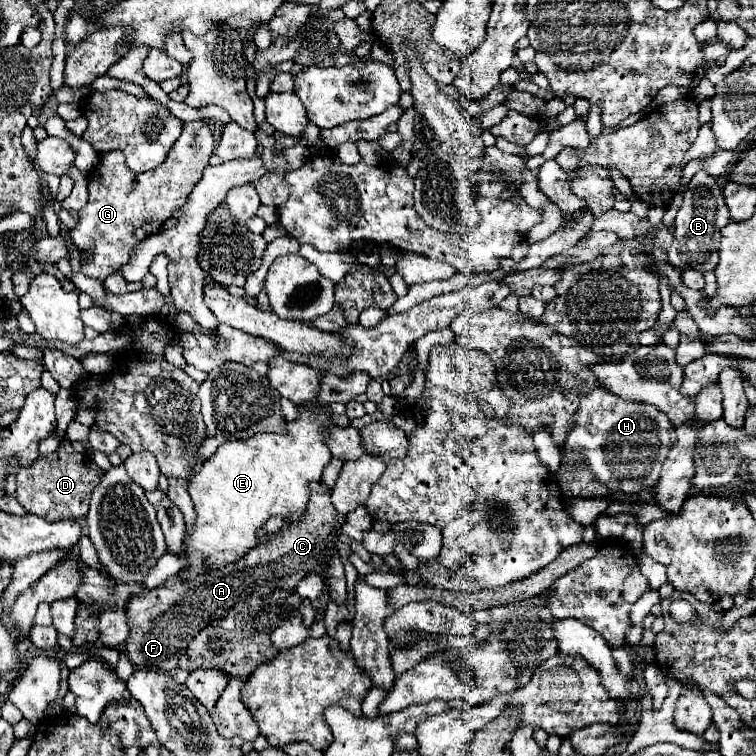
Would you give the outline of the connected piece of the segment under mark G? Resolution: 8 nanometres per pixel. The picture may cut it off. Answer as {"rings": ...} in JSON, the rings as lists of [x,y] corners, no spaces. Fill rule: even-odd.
{"rings":[[[204,119],[184,123],[182,135],[176,139],[166,161],[140,175],[124,165],[124,155],[120,151],[104,153],[88,179],[90,199],[78,213],[78,225],[70,231],[72,241],[84,253],[80,271],[104,281],[110,273],[116,273],[122,265],[126,265],[136,245],[152,237],[152,233],[158,233],[164,221],[186,203],[188,193],[196,187],[202,171],[210,165],[208,159],[212,153],[214,139]]]}

